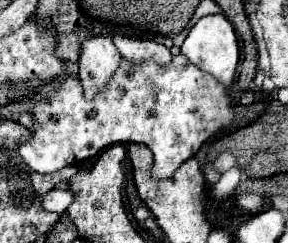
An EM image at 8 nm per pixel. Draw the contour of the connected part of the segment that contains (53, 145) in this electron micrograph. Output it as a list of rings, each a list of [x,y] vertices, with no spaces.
[[[177,55],[167,67],[157,67],[149,63],[141,69],[129,65],[123,59],[119,71],[113,75],[107,89],[95,101],[87,101],[83,97],[81,81],[73,75],[67,75],[65,79],[59,79],[59,85],[55,87],[55,93],[51,97],[45,97],[45,101],[39,101],[35,105],[33,119],[33,137],[29,139],[29,143],[21,145],[19,153],[21,159],[37,173],[55,173],[65,165],[73,165],[77,161],[95,157],[97,153],[115,143],[141,143],[153,151],[151,177],[169,179],[181,167],[181,163],[185,163],[199,151],[199,147],[211,137],[211,131],[219,131],[233,123],[233,111],[225,87],[213,75],[203,73],[189,59]]]

